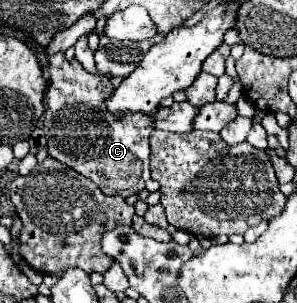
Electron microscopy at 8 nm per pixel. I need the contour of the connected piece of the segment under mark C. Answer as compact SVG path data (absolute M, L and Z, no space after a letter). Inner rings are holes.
M57 53L49 57L49 91L47 91L47 101L49 107L45 111L45 137L47 137L47 147L49 155L75 171L79 171L83 177L89 177L105 195L119 195L119 197L129 197L145 189L145 183L149 181L149 135L151 135L151 117L149 115L129 115L129 119L121 119L123 123L117 123L109 111L105 111L103 99L113 91L113 85L109 77L95 75L83 69L83 65L77 59L67 61L63 53Z

